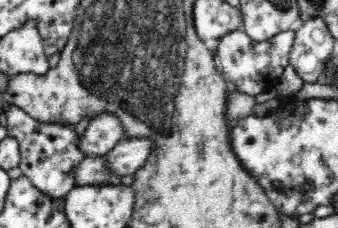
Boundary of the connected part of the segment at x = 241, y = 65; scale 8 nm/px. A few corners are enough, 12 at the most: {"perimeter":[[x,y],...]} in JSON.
{"perimeter":[[294,29],[267,41],[243,30],[219,39],[217,63],[231,86],[276,90],[290,65]]}

